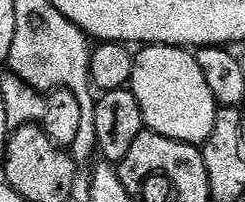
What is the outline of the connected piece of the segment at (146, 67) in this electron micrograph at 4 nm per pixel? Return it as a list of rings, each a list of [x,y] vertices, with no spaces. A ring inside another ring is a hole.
[[[146,44],[134,54],[132,89],[149,129],[172,140],[201,144],[212,132],[219,112],[218,101],[212,96],[200,72],[197,57],[181,46]]]

